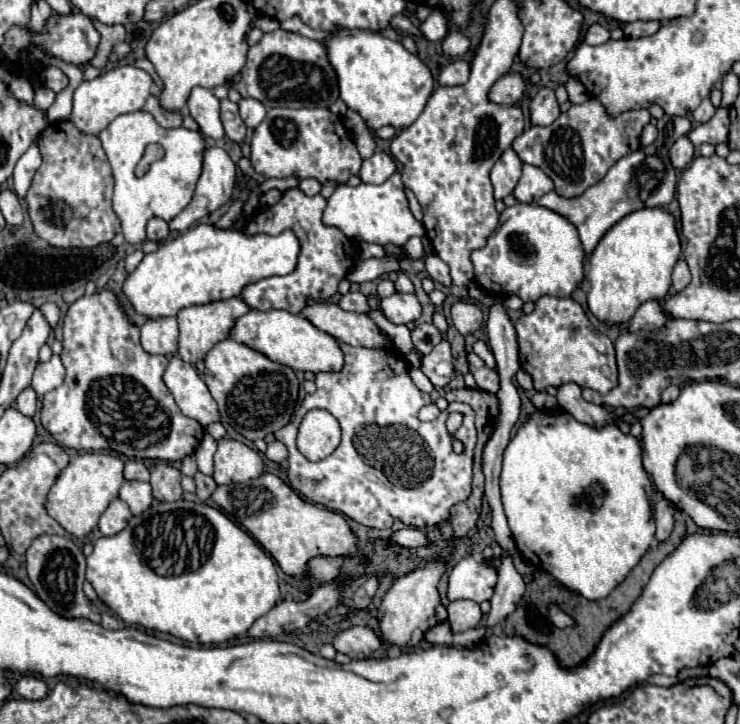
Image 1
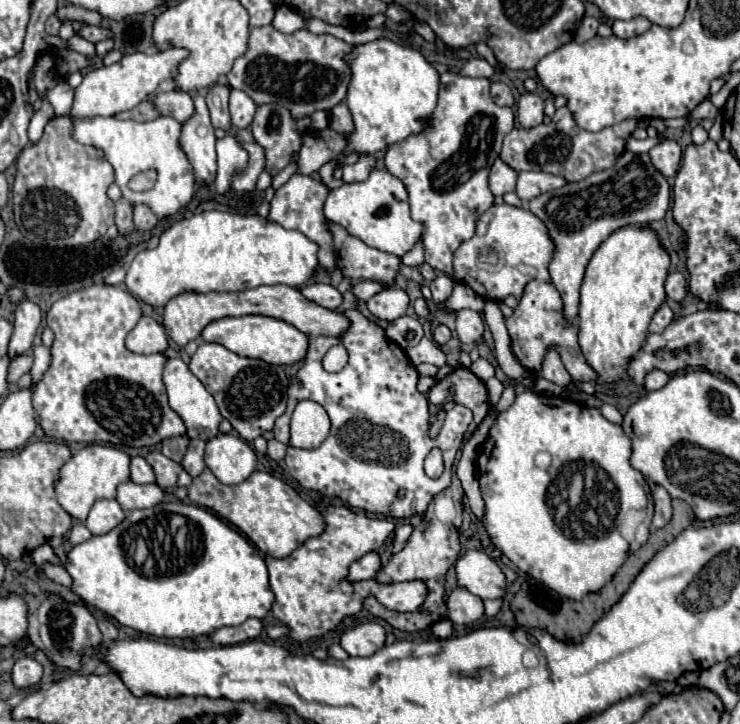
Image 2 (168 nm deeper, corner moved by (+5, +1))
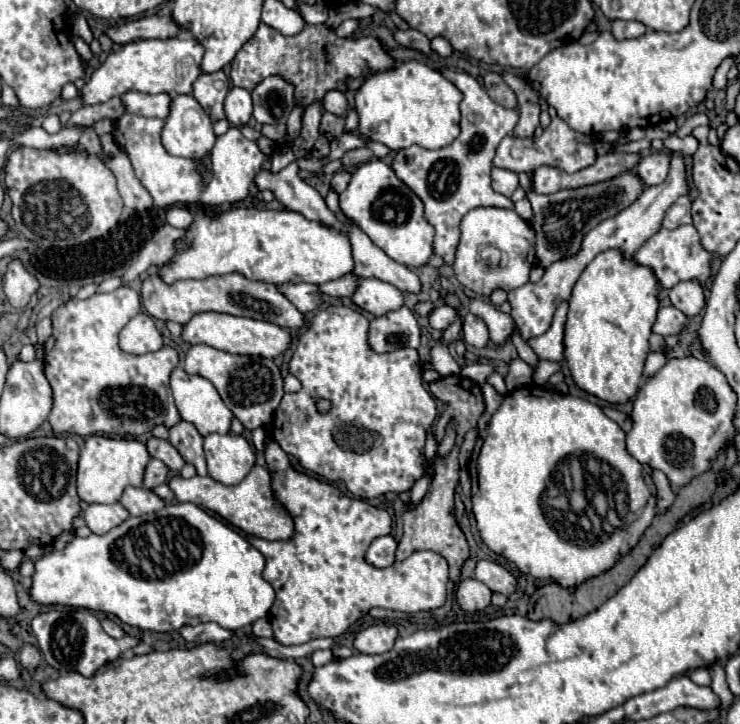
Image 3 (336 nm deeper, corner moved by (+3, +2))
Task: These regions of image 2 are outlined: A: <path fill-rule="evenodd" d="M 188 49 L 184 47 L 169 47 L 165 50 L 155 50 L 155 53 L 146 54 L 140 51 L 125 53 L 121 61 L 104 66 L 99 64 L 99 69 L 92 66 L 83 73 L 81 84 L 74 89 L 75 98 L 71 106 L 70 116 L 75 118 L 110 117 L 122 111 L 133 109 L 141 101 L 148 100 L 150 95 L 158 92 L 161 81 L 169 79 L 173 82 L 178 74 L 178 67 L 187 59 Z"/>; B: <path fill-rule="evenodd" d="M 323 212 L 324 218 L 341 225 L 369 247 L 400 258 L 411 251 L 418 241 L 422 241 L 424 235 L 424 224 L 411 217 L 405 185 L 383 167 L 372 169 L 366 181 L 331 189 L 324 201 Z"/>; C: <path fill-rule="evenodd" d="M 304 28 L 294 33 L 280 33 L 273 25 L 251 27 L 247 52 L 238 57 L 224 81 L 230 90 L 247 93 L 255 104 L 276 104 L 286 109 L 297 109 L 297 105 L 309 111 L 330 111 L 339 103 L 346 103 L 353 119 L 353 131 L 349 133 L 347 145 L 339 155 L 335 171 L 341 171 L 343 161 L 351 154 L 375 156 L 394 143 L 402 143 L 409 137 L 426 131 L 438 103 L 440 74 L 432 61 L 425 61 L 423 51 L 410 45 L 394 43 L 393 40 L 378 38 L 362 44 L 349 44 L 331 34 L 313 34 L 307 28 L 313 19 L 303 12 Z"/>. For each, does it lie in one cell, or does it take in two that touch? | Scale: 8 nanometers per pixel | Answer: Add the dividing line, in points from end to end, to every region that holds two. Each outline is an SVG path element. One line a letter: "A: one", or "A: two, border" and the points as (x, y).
A: one
B: one
C: two, border (354, 46), (345, 58), (350, 68), (350, 79), (344, 101)

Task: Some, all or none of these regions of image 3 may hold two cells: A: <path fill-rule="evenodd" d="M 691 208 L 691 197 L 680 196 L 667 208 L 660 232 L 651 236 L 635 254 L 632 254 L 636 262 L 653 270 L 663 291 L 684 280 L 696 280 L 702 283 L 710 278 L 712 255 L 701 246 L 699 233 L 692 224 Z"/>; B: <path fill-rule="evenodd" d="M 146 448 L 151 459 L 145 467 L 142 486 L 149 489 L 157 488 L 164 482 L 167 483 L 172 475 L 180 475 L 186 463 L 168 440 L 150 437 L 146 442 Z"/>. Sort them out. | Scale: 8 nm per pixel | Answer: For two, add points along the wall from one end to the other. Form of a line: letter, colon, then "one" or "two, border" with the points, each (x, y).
A: two, border (691, 223), (672, 229), (663, 226)
B: two, border (151, 458), (155, 457), (158, 459), (172, 474)

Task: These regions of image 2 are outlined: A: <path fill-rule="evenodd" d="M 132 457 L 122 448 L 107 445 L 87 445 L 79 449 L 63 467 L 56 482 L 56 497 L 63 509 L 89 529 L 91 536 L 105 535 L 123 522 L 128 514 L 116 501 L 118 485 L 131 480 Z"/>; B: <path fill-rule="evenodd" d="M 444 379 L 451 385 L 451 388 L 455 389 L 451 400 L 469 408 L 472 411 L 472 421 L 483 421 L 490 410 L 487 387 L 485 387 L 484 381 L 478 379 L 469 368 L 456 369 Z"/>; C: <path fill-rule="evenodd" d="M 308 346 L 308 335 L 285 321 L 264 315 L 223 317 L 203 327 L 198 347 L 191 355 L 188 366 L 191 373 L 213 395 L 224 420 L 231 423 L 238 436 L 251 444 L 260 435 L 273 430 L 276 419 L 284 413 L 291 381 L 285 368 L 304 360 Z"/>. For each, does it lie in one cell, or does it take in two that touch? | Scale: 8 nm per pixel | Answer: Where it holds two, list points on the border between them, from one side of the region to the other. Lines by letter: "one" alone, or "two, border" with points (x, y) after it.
A: two, border (115, 500), (100, 498), (88, 511), (84, 522)
B: one
C: two, border (199, 341), (218, 342), (236, 354), (250, 358), (260, 358), (271, 364), (285, 367)

